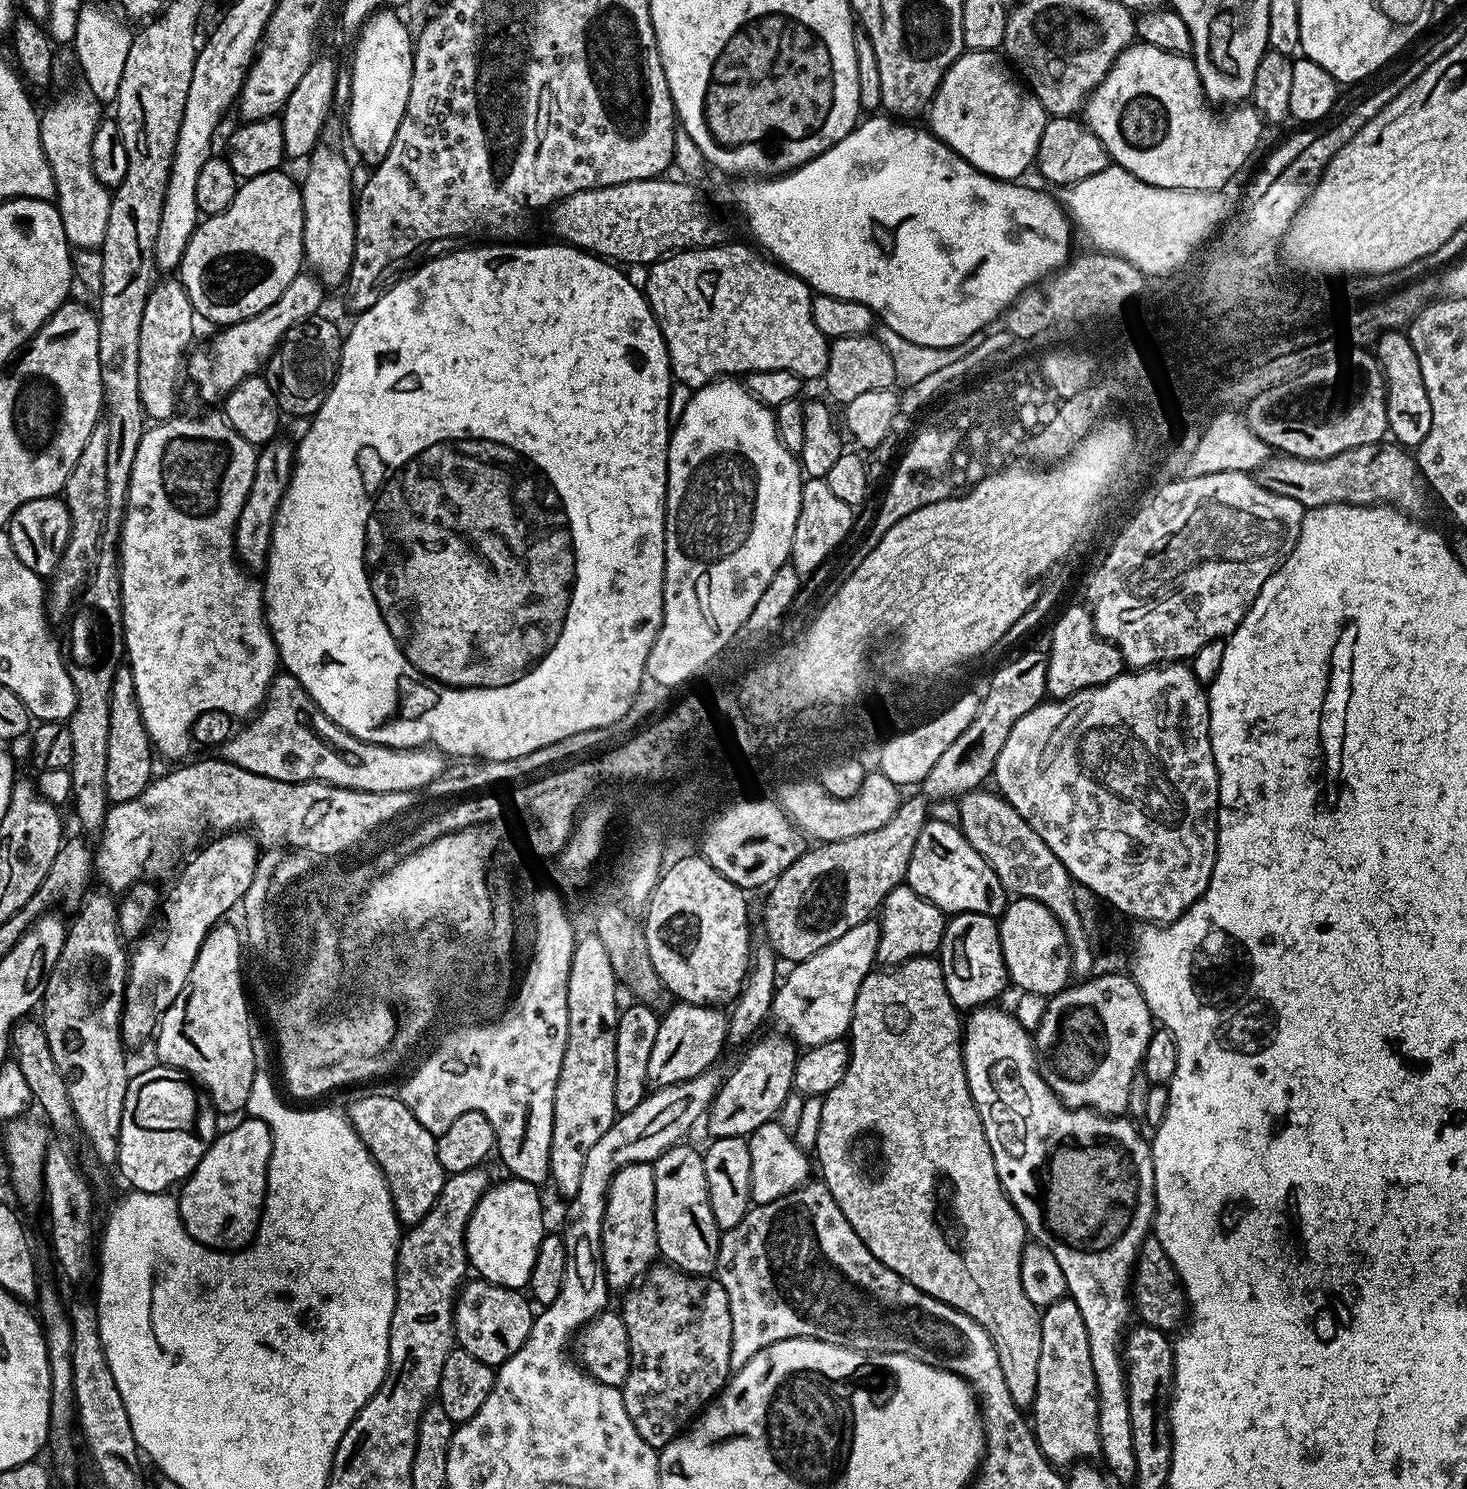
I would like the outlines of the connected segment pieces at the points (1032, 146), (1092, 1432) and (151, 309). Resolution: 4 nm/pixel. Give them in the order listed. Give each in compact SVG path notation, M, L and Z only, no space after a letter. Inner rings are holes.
M965 50L948 67L926 109L927 116L932 135L946 142L966 162L996 180L1013 182L1033 167L1042 130L1050 119L1036 95L1021 83L999 51L971 50Z
M1070 1298L1056 1300L1043 1309L1040 1325L1042 1354L1038 1354L1038 1390L1030 1405L1030 1423L1049 1464L1064 1470L1077 1462L1091 1461L1091 1456L1100 1456L1098 1394L1094 1366L1090 1366L1090 1338L1086 1338L1082 1310Z
M164 278L161 284L160 281L153 283L142 312L138 349L138 391L144 415L149 421L170 420L177 411L176 383L180 376L182 380L186 353L193 347L192 320L194 309L179 279Z

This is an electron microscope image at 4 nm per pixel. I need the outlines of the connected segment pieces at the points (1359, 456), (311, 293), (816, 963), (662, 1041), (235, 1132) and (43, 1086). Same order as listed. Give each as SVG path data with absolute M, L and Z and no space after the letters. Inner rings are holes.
M1395 442L1354 446L1354 450L1334 454L1325 460L1307 460L1297 456L1276 454L1255 472L1254 479L1266 490L1282 494L1282 498L1294 498L1294 502L1298 502L1306 510L1327 504L1382 504L1394 507L1400 512L1420 514L1416 512L1427 506L1428 496L1430 500L1428 481L1420 473L1420 467L1407 451Z
M301 271L300 275L286 286L286 290L266 310L254 314L248 320L239 320L237 324L229 324L211 341L216 348L216 356L220 360L240 360L244 368L252 368L259 373L262 366L267 365L268 359L271 358L276 347L280 345L281 340L295 324L300 324L303 320L315 317L320 308L320 303L324 300L325 285L320 283L319 275L311 271Z
M872 918L863 920L854 930L846 930L842 938L834 938L830 946L822 946L818 954L810 954L810 958L793 963L788 977L779 981L776 997L772 1000L771 1019L777 1020L801 1049L849 1035L854 998L858 998L858 986L862 986L877 963L879 937L879 923Z
M683 1002L673 1005L668 1013L660 1016L658 1038L654 1038L654 1050L650 1050L650 1062L646 1066L648 1087L652 1090L686 1082L709 1071L715 1065L712 1063L719 1058L720 1051L726 1048L728 1018L719 1007Z
M244 1118L241 1124L234 1125L229 1132L221 1131L217 1135L206 1150L202 1162L198 1162L198 1166L183 1181L178 1192L180 1220L184 1223L185 1232L193 1240L217 1250L240 1250L252 1243L268 1189L268 1163L271 1153L272 1131L261 1120Z
M25 1018L12 1025L10 1037L10 1052L18 1062L18 1070L30 1085L30 1094L33 1101L44 1111L43 1119L50 1125L51 1131L61 1137L71 1137L71 1132L77 1131L75 1112L70 1102L70 1094L62 1074L58 1070L58 1062L54 1062L54 1054L50 1054L50 1042L46 1042L43 1023L39 1019ZM56 1131L56 1132L54 1132Z

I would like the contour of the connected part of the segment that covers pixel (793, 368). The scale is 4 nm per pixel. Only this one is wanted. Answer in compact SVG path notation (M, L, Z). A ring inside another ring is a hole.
M725 242L714 248L685 248L683 252L673 252L665 256L664 259L657 260L647 269L648 288L646 284L646 295L648 305L652 308L653 314L656 315L656 321L662 330L662 338L668 347L668 361L672 367L673 381L677 385L685 384L688 390L695 390L711 384L714 380L740 378L747 373L758 370L790 370L794 374L798 374L801 381L819 381L826 370L830 341L828 337L822 334L822 330L818 330L818 326L814 326L814 318L812 317L813 289L809 288L808 283L803 278L795 276L793 272L787 272L775 260L761 254L755 247L752 249L747 248L744 244L732 243Z

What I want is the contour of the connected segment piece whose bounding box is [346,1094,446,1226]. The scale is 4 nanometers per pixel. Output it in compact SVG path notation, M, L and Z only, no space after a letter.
M396 1094L360 1096L346 1108L346 1115L388 1183L397 1220L404 1226L422 1222L422 1218L430 1214L446 1179L442 1162L438 1162L436 1137L414 1118L414 1114L410 1114Z

